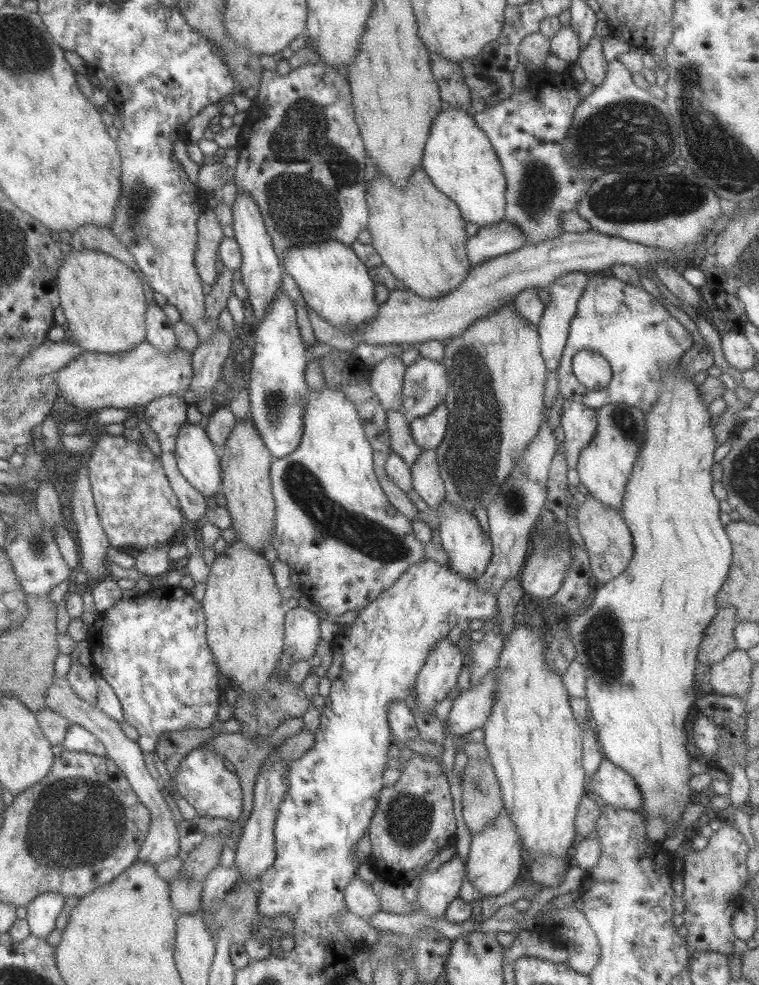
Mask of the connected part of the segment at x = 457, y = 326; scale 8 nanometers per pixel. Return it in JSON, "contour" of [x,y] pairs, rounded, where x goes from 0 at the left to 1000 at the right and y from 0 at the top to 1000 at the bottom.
{"contour":[[[784,234],[765,237],[742,236],[738,240],[710,249],[686,250],[677,256],[655,260],[631,269],[621,270],[613,283],[602,292],[572,305],[556,305],[539,294],[518,294],[509,307],[499,310],[494,320],[469,339],[461,339],[470,347],[499,351],[526,349],[530,351],[556,348],[561,345],[586,345],[603,342],[623,326],[640,322],[655,313],[673,308],[679,301],[700,292],[722,292],[731,283],[747,276],[777,278],[805,273],[810,268],[823,268],[841,273],[842,269],[862,264],[895,265],[888,257],[871,255],[866,251],[827,246],[798,240]]]}

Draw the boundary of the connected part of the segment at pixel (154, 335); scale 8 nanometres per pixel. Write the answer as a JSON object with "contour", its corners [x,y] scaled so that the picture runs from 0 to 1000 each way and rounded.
{"contour":[[[206,309],[192,311],[191,331],[194,346],[212,358],[223,358],[233,352],[227,327],[217,322],[213,313]]]}

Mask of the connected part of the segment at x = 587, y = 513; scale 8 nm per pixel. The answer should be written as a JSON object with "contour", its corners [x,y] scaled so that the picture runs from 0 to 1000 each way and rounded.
{"contour":[[[775,501],[771,509],[762,512],[759,527],[776,568],[780,592],[789,595],[802,591],[808,586],[818,583],[833,568],[834,550],[826,532],[817,520],[798,516]]]}

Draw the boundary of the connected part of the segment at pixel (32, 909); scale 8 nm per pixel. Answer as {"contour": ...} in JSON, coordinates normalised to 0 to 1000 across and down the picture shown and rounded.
{"contour":[[[62,905],[38,915],[33,935],[40,948],[59,953],[72,942],[72,933],[88,916],[88,912],[75,905]]]}

